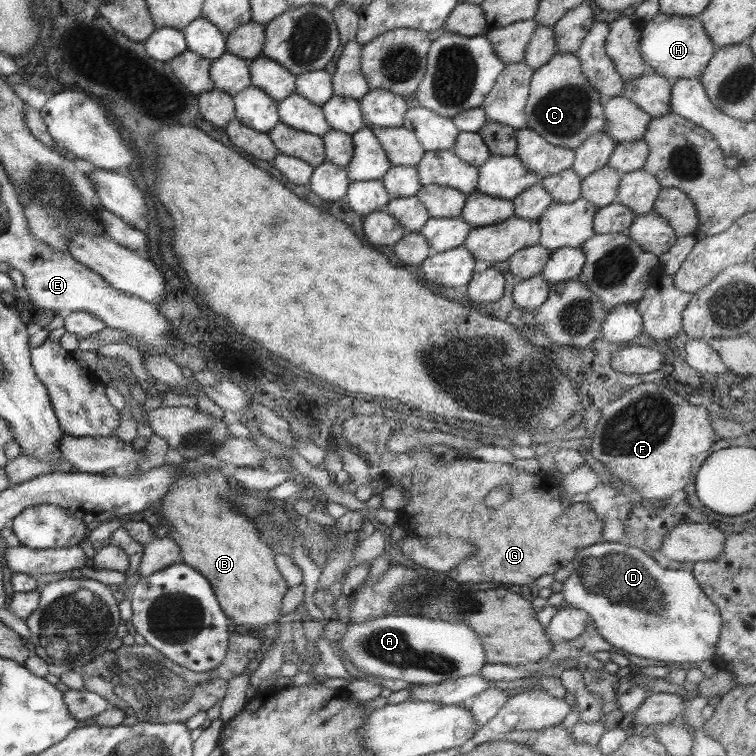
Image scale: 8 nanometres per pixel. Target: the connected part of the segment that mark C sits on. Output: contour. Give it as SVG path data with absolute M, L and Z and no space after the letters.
M555 53L549 62L537 67L530 78L528 99L524 108L526 126L533 132L540 134L545 142L561 148L577 148L585 138L602 132L606 126L606 120L602 111L602 102L597 91L588 83L588 80L580 71L580 62L574 54Z

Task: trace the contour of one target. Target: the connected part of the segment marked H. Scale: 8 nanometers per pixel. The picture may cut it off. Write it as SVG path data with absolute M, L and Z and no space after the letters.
M657 13L640 31L639 52L648 71L669 82L681 78L699 78L712 57L713 45L698 17Z

